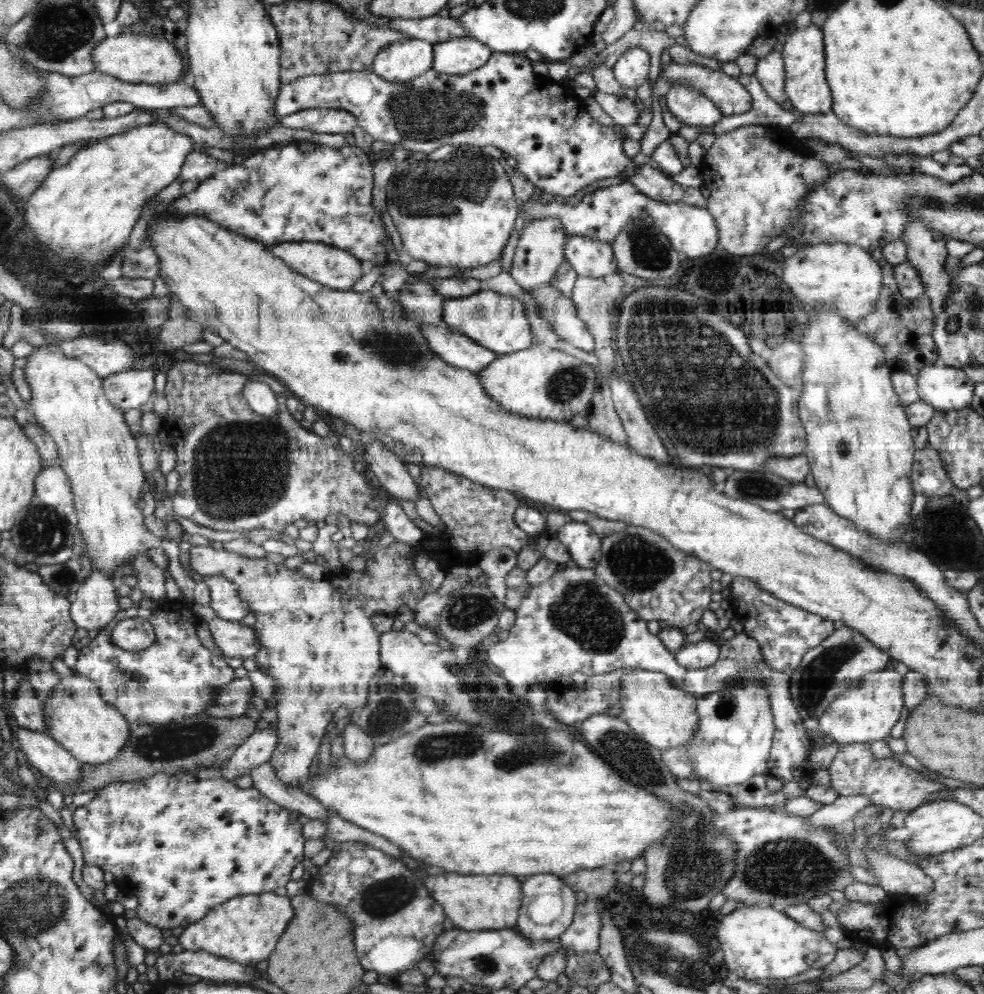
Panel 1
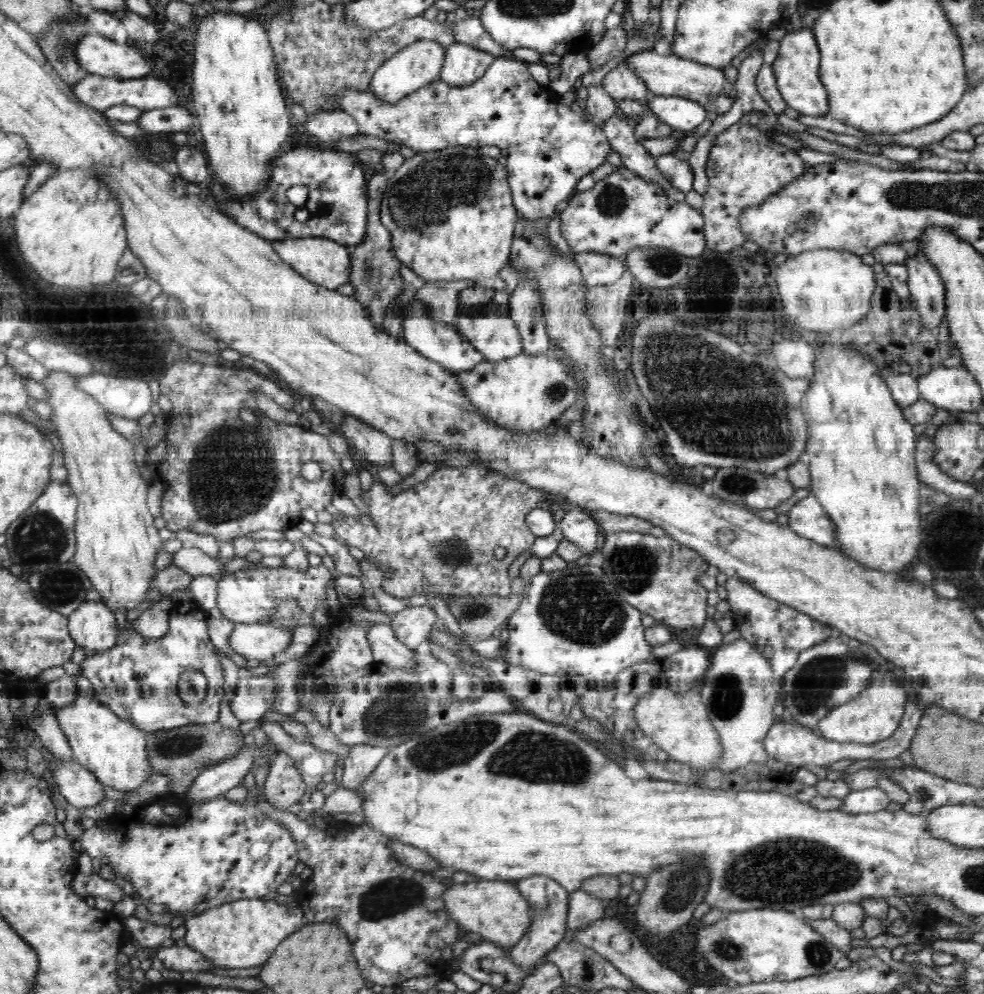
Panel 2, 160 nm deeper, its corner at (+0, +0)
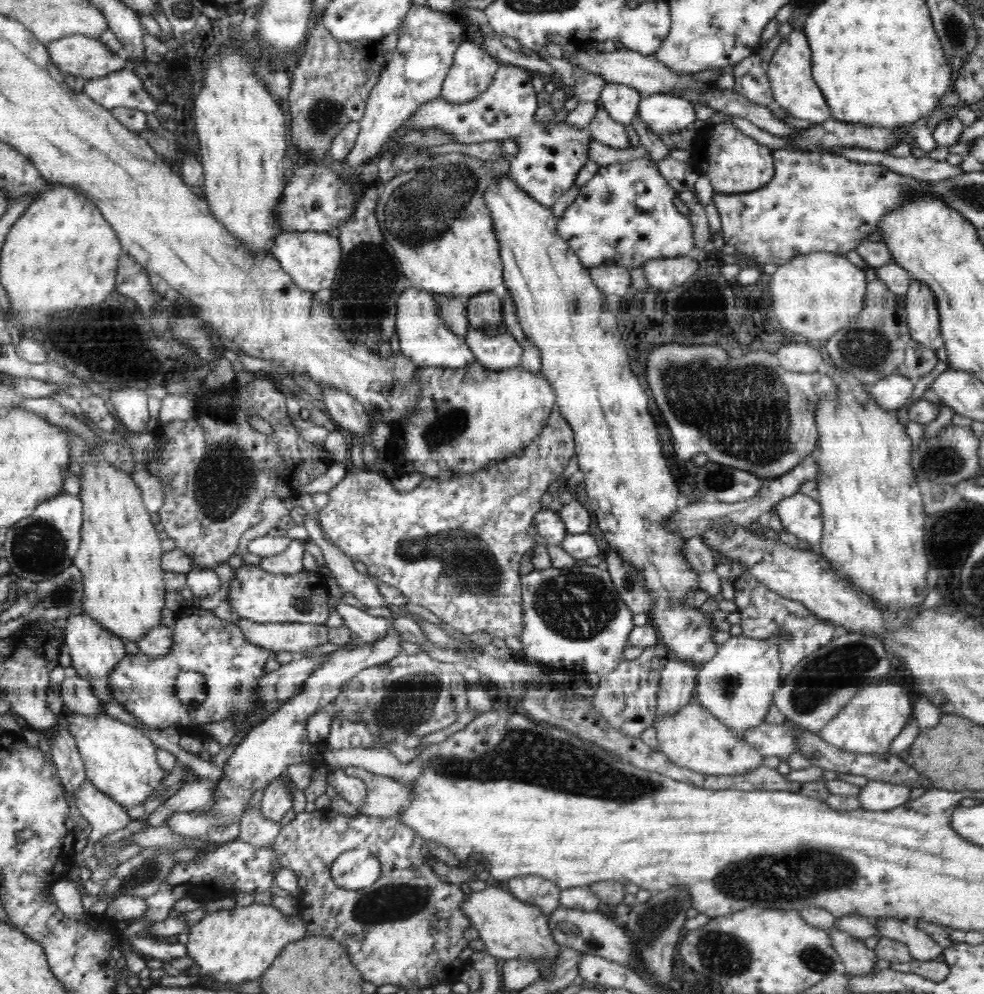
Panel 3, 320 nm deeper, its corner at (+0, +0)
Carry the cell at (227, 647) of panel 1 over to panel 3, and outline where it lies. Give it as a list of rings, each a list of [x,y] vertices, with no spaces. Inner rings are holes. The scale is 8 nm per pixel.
[[[240,617],[237,621],[240,629],[244,631],[244,636],[252,644],[266,647],[269,651],[273,650],[280,653],[284,650],[295,653],[303,653],[320,644],[328,642],[328,627],[326,625],[308,624],[303,622],[278,622],[278,623],[257,623],[246,618]]]

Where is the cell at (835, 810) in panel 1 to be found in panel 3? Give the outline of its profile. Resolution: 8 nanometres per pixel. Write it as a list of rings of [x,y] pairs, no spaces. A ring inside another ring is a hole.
[[[869,780],[865,787],[861,787],[858,799],[864,810],[884,811],[903,806],[914,795],[915,793],[910,790],[910,787]]]

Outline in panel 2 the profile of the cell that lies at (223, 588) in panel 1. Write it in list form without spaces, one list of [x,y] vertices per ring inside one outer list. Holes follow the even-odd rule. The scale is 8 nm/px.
[[[322,564],[309,566],[303,571],[286,567],[240,569],[223,578],[217,578],[217,606],[228,620],[244,624],[259,623],[262,618],[272,616],[278,600],[282,598],[293,600],[306,614],[312,614],[322,602],[326,602],[326,590],[332,578],[330,570]]]

